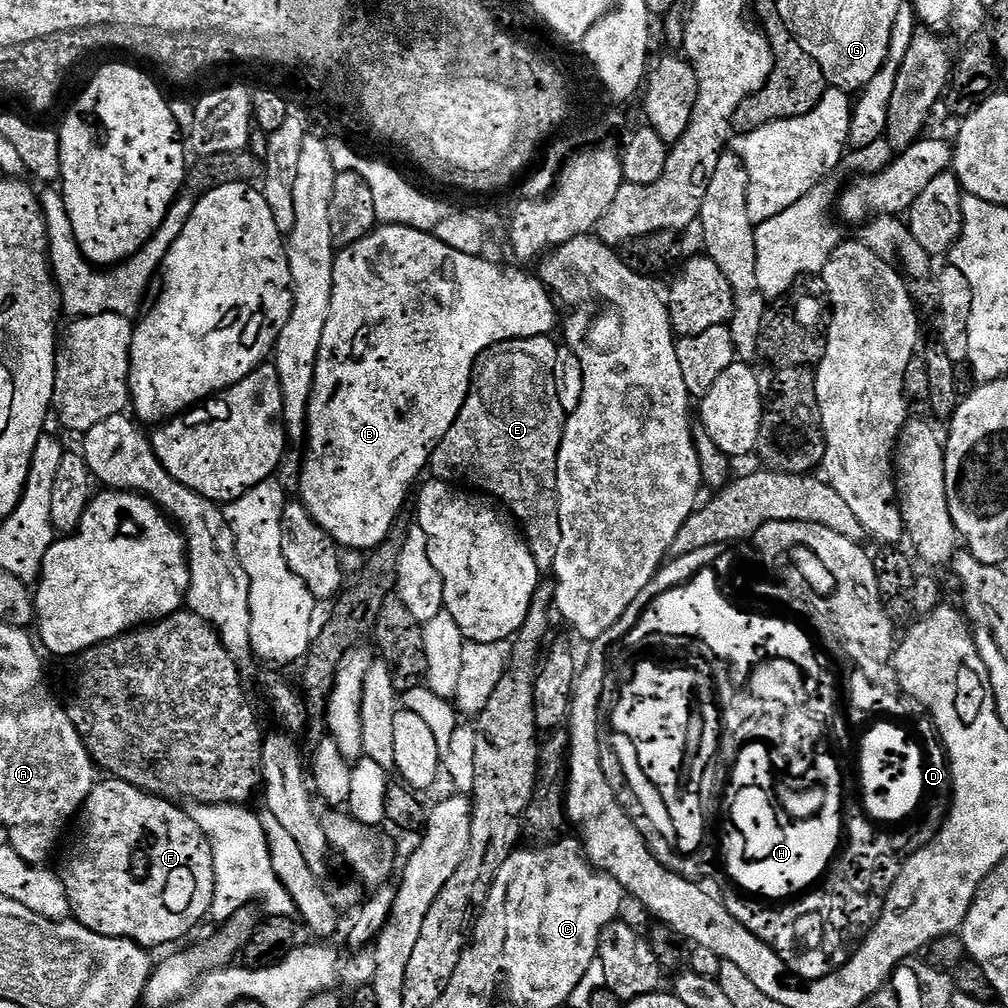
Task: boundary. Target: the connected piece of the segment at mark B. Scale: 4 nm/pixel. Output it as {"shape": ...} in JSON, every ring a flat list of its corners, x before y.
{"shape":[[385,224,377,227,376,231,372,232,366,238,359,241,357,244,352,244,351,247,343,249,336,257,336,265,334,266,334,286,332,287,332,297,330,298,330,314,326,322,326,330,322,338,322,346,320,347,320,359,317,361,316,382,312,392,312,401,308,404,310,413,310,423,306,428,306,441,308,440,308,453,304,456,304,469,300,472,300,496,299,499,304,506,312,514,313,517,331,535,335,538,341,549,348,548,368,548,374,550,380,545,384,539,390,534,390,530,397,527,400,516,400,511,404,508,404,499,408,496,408,491,421,479,420,471,425,467,429,467,432,459,432,451,436,449,437,444,444,439,444,436,450,430,450,426,454,426,454,422,458,418,458,414,462,410,462,406,466,402,469,392,472,391,472,363,479,361,489,350,495,349,503,340,516,340,512,342,524,342,520,340,528,340,531,336,544,336,552,328,552,304,554,305,554,297,548,291,543,279,537,278,535,275,527,276,524,272,519,272,516,268,499,268,496,264,491,264,490,261,484,260,483,255,471,256,470,254,462,254,458,250,454,250,450,246,446,246,432,232,423,232,417,228,407,228,404,224]]}

